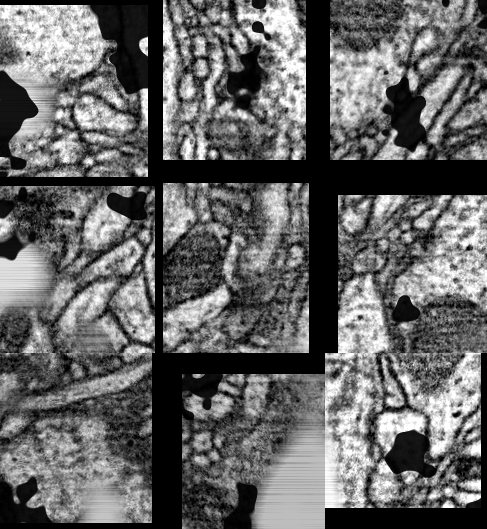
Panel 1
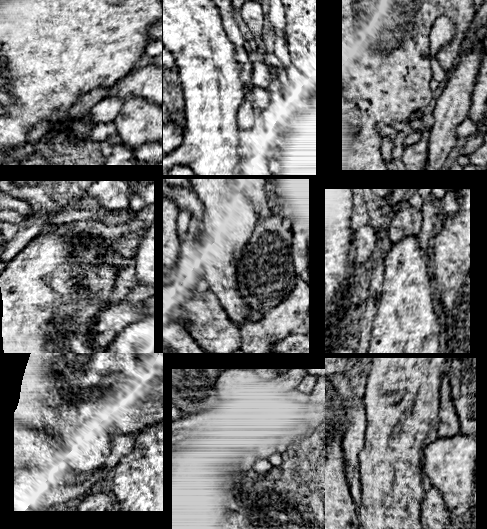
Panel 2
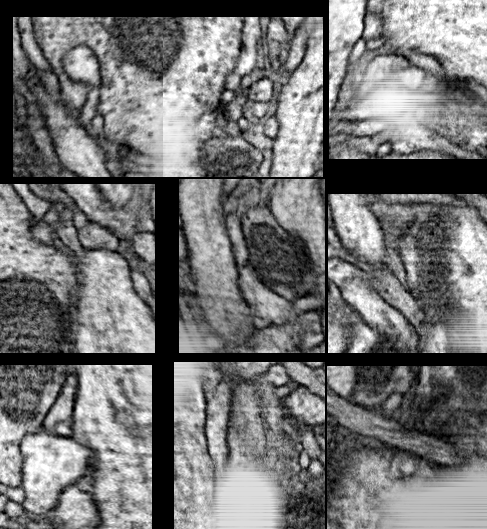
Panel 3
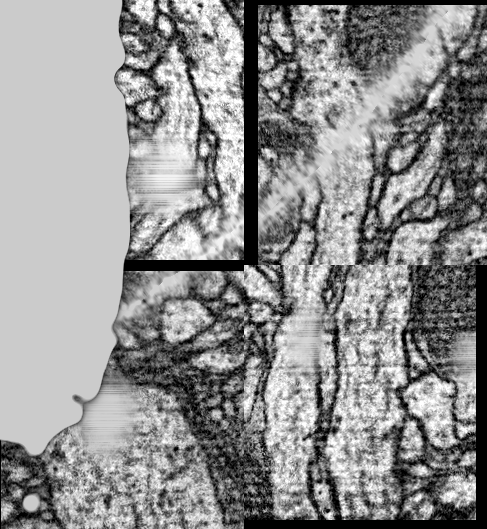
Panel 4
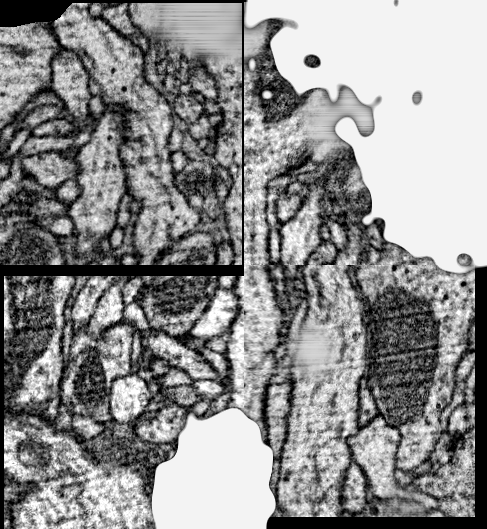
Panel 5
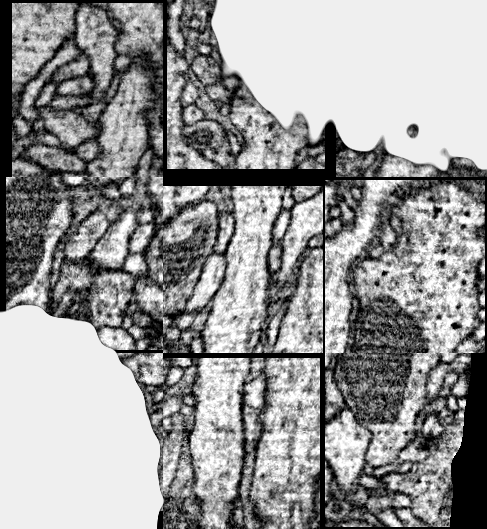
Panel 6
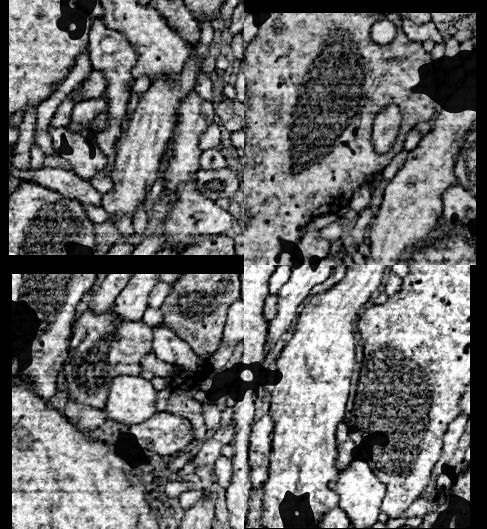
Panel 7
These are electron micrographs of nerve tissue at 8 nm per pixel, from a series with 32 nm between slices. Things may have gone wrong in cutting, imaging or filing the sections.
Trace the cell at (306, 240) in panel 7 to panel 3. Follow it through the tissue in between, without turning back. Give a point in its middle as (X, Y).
(117, 192)

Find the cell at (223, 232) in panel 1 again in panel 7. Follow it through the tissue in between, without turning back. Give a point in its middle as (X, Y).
(197, 310)

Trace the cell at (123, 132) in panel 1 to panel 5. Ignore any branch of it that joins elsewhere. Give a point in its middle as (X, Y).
(49, 170)

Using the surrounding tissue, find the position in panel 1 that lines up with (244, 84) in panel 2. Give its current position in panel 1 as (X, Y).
(186, 58)

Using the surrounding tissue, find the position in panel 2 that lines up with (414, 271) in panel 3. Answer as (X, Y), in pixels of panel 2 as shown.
(105, 285)

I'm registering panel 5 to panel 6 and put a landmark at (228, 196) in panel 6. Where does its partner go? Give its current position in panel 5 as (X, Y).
(221, 224)

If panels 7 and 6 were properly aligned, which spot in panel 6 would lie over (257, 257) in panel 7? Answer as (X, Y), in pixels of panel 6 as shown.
(253, 195)

